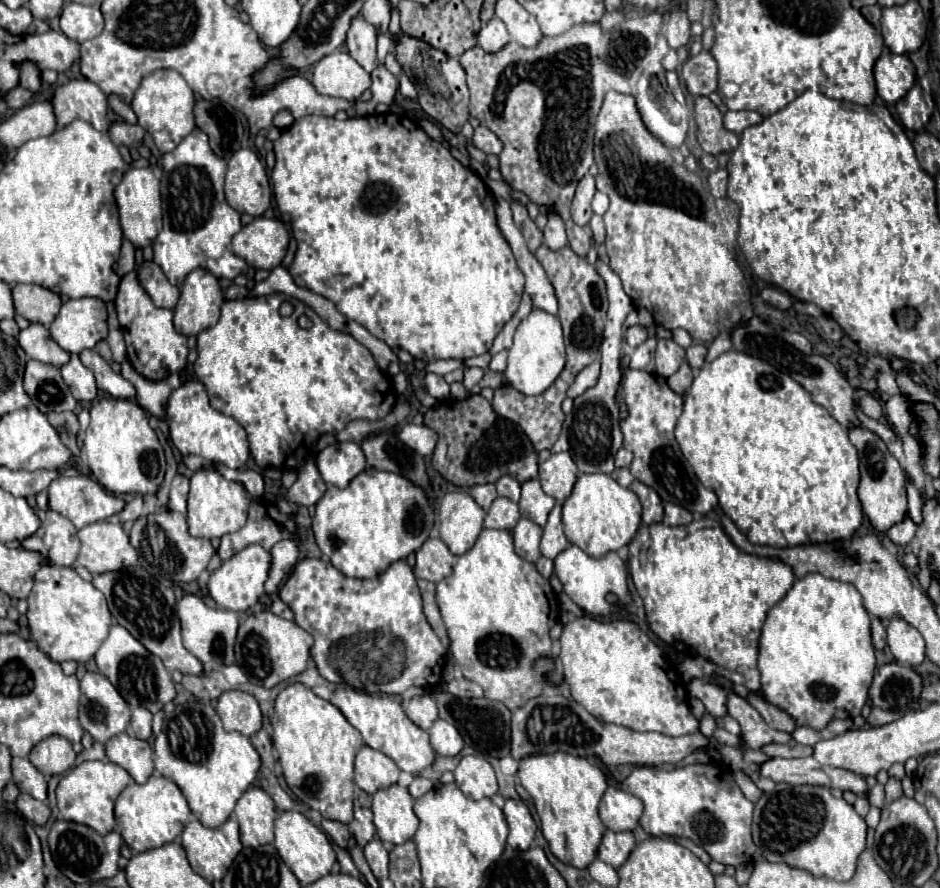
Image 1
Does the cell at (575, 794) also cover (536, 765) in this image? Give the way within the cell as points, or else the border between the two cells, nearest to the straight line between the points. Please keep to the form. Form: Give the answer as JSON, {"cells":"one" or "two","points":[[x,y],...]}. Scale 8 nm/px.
{"cells":"one","points":[[569,795]]}

